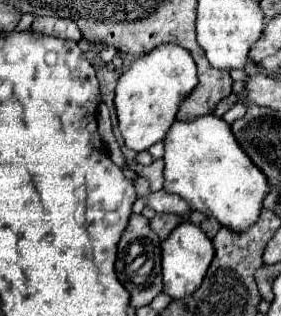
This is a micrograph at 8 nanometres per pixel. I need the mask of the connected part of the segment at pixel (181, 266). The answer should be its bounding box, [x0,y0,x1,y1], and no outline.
[161,222,213,300]

